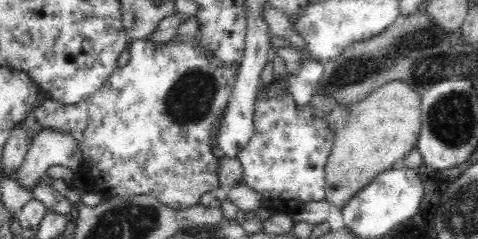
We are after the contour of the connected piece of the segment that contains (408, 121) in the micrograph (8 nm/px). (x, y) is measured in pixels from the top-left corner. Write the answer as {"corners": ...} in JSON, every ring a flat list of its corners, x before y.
{"corners":[[404,81,389,82,359,100,347,113,344,128,334,133,332,148,324,164,325,199,341,210,376,175,394,167,412,150,420,128,421,94]]}

